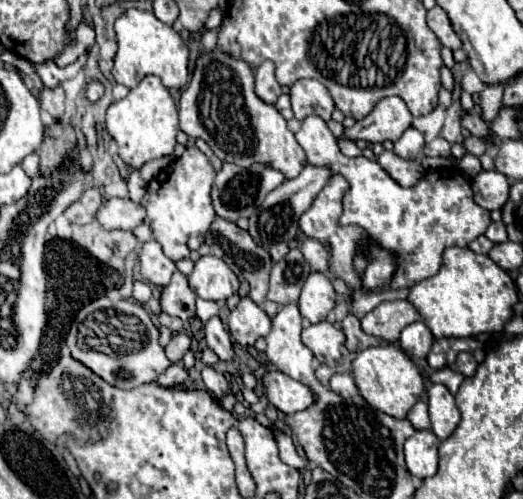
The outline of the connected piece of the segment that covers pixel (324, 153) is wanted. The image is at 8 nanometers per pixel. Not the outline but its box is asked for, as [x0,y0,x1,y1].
[296,114,492,288]

